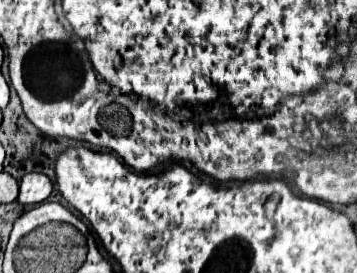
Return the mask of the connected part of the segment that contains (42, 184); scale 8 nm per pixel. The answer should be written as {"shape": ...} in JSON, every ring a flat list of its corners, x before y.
{"shape":[[26,174,20,180,20,194,18,194,18,202,20,204,40,204,44,202,52,192,52,182,46,174]]}

